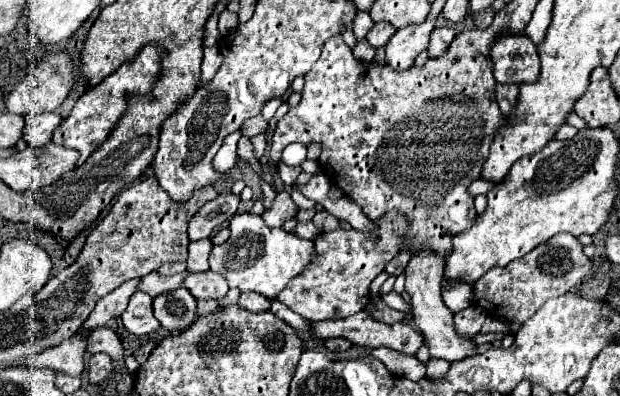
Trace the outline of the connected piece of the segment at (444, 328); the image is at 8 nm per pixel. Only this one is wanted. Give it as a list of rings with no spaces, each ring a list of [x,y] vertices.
[[[421,248],[409,264],[405,266],[405,290],[411,294],[411,306],[413,306],[413,322],[419,326],[421,334],[425,336],[429,344],[429,352],[435,358],[443,358],[447,362],[457,362],[469,356],[475,356],[475,342],[473,338],[461,336],[455,330],[453,314],[441,300],[441,284],[443,284],[443,268],[445,260],[437,256],[437,252],[429,252],[429,248]]]

